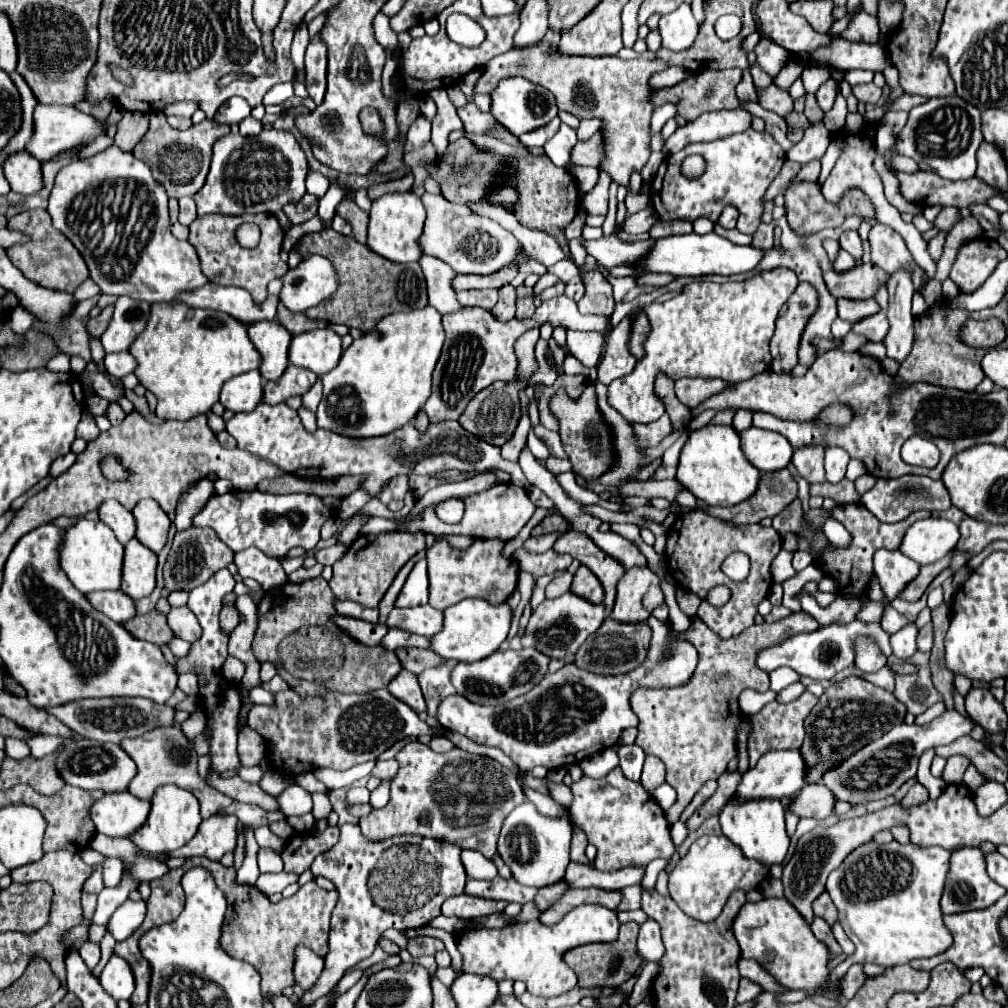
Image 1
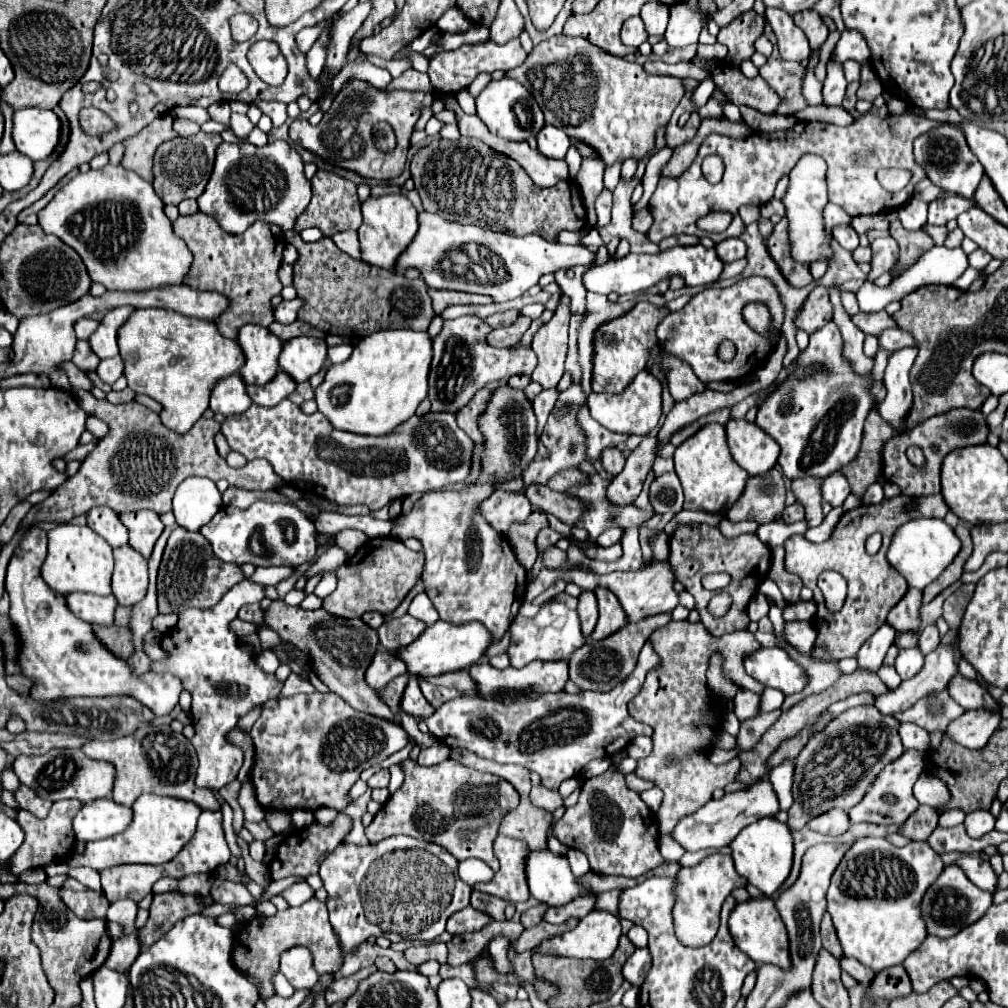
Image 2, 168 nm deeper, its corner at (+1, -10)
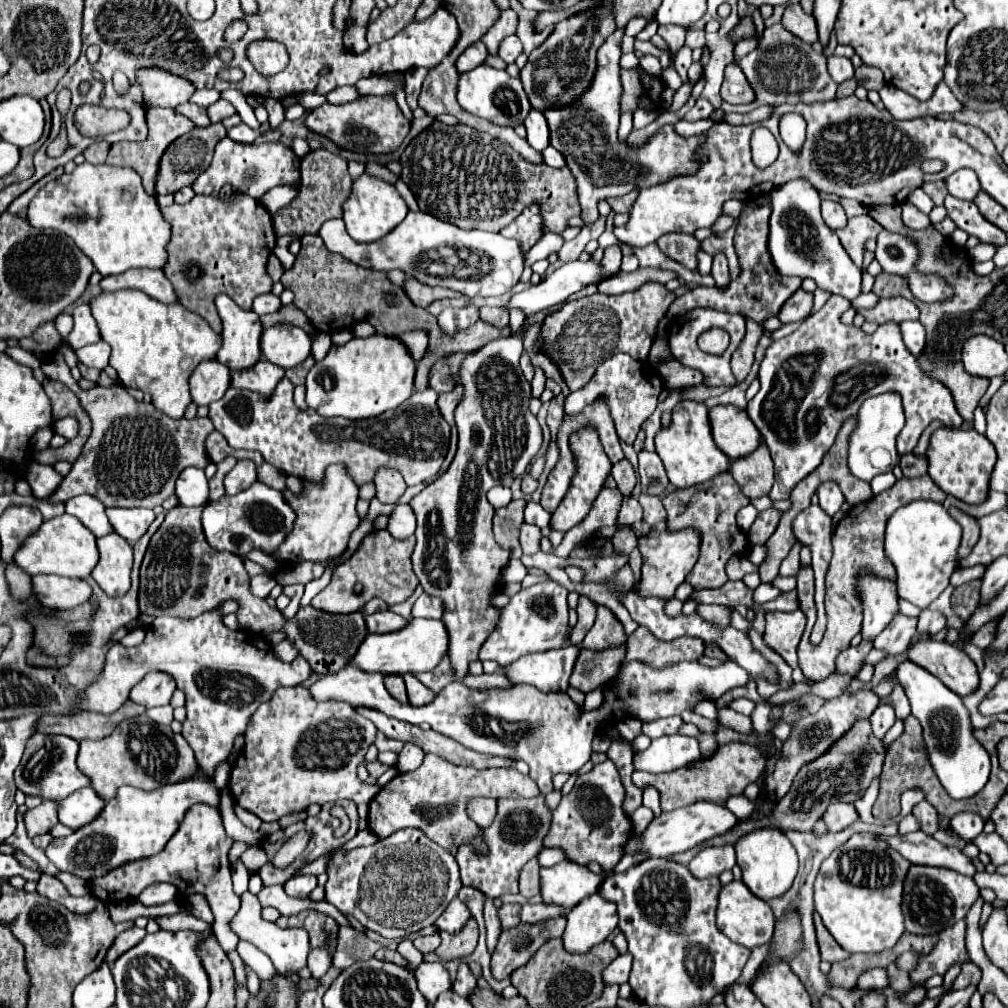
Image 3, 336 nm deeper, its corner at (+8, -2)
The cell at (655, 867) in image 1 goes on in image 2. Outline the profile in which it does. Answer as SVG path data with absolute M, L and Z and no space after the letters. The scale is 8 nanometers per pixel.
M706 849L697 852L685 852L680 859L679 864L682 867L691 867L697 865L702 859L712 855L713 853L716 853L716 850Z

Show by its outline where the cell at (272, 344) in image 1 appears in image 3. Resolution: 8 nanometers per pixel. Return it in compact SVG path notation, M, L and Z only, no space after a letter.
M218 295L216 307L222 317L222 327L224 327L222 329L222 347L216 355L216 359L232 371L254 367L254 363L258 363L258 359L260 359L260 337L264 331L264 327L260 325L260 317L254 311L240 309L228 295Z

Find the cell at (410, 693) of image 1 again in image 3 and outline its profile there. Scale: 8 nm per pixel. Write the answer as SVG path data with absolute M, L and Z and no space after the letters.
M404 675L404 681L408 689L408 699L412 705L426 705L434 699L434 693L428 687L424 687L414 675Z

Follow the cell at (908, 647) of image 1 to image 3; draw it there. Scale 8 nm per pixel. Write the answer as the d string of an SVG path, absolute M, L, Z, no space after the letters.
M902 661L896 669L896 675L910 699L912 715L920 721L924 729L928 759L940 783L952 799L968 799L976 795L988 781L990 757L986 749L972 737L968 711L964 709L962 699L956 693L952 693L946 685L942 685L938 677L930 675L930 671L918 667L916 663Z

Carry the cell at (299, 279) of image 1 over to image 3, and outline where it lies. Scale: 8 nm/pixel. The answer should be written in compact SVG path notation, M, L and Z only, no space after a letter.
M272 293L258 295L258 297L254 299L254 305L252 305L252 309L254 309L258 315L276 313L280 307L282 307L282 303L280 303L280 297L276 297L276 295L272 295Z

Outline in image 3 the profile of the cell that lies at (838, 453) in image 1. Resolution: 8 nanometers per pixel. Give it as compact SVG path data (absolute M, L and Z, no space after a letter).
M820 483L816 495L820 499L820 507L830 517L834 517L840 511L842 503L844 503L844 495L842 495L842 491L840 491L840 487L836 483Z

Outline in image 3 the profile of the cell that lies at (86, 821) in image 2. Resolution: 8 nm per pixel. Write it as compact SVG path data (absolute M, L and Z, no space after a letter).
M84 787L58 801L58 819L62 825L78 829L92 823L102 813L102 805L106 805L104 799L100 799L92 787Z

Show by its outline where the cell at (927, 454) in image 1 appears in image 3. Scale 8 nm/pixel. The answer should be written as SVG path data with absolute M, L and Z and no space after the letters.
M830 295L826 305L818 313L814 313L806 321L802 321L802 325L792 335L788 335L780 341L774 341L768 347L766 357L760 365L760 375L758 375L760 391L748 403L746 413L754 421L758 431L762 433L762 439L768 445L770 455L774 459L776 483L774 483L772 491L768 493L772 501L790 497L792 487L798 481L802 481L810 471L814 471L818 467L818 463L822 463L822 457L832 447L836 431L840 429L842 421L846 417L856 415L862 401L872 395L886 393L886 391L898 391L902 395L906 425L896 439L898 453L912 451L918 443L918 437L922 435L922 431L926 429L926 425L930 421L939 419L946 425L962 423L962 417L958 415L958 411L954 407L954 399L952 399L950 391L940 381L930 379L920 371L916 357L906 349L906 345L902 341L898 325L884 323L876 329L876 333L866 335L862 329L858 329L854 325L844 325L840 321L840 315L850 306L850 301L842 295Z

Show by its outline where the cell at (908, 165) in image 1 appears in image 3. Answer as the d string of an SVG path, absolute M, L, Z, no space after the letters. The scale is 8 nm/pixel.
M934 181L934 183L924 183L922 185L922 191L930 195L930 199L936 203L936 205L942 205L944 203L944 197L948 195L948 189L944 185L944 181Z

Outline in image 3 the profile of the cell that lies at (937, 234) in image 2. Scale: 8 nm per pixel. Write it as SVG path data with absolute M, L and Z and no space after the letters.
M910 201L902 203L902 219L912 229L926 229L930 225L928 215L924 215L922 211L918 211Z

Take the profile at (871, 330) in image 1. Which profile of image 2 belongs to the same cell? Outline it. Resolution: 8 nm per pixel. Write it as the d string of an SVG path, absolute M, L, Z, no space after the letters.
M895 327L895 329L883 331L883 335L879 337L879 345L893 353L893 351L903 349L903 347L917 347L917 341L909 331L903 331L903 329Z

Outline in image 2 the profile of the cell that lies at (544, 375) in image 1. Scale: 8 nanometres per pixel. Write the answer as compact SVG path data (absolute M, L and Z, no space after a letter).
M459 317L443 323L441 333L433 339L433 361L429 371L429 399L431 411L453 411L457 413L487 381L507 381L513 375L531 375L537 367L537 355L531 347L509 351L495 349L485 343L485 335L491 327L479 317Z

